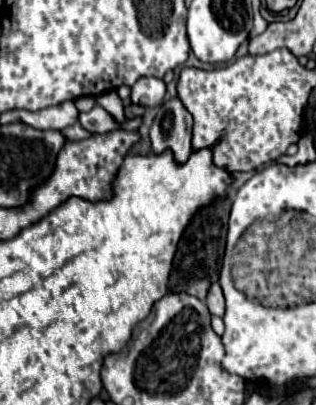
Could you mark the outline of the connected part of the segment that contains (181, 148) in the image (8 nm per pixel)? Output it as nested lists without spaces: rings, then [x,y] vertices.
[[[179,97],[161,103],[153,119],[153,125],[149,129],[153,153],[171,149],[175,161],[185,163],[187,157],[191,155],[191,127],[193,127],[193,117],[191,113],[187,113]]]

